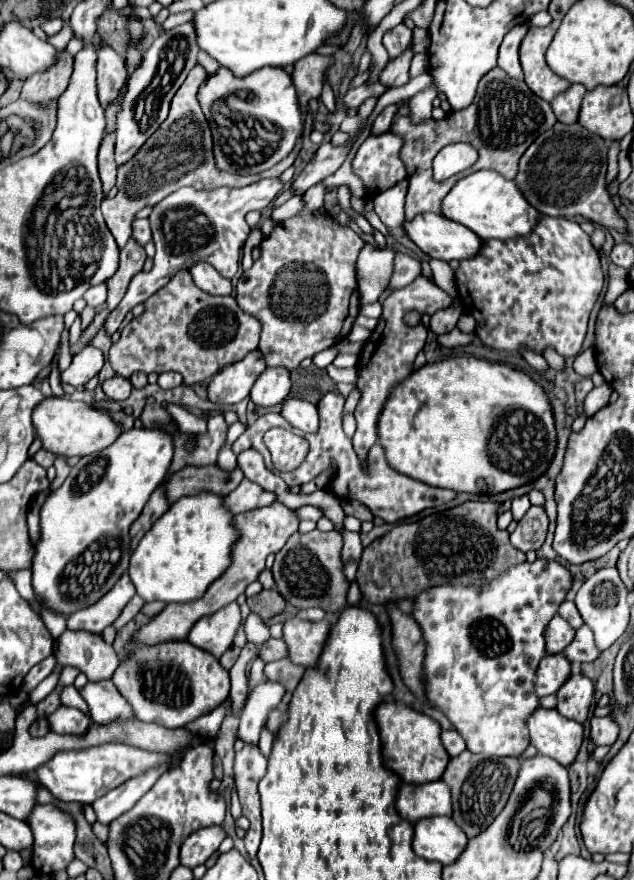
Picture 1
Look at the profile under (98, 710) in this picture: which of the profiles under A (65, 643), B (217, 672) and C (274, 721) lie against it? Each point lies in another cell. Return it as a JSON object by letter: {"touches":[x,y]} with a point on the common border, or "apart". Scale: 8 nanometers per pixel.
{"A":{"touches":[100,680]},"B":{"touches":[124,698]},"C":"apart"}

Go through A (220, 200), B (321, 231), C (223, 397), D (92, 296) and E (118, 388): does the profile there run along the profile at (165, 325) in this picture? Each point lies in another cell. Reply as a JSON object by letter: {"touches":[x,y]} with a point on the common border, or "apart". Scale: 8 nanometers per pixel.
{"A":{"touches":[165,284]},"B":{"touches":[253,315]},"C":{"touches":[231,363]},"D":"apart","E":{"touches":[122,376]}}

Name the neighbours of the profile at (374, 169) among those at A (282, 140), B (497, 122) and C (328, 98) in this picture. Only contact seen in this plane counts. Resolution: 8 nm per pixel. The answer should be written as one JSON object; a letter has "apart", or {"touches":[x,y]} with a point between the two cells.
{"A":"apart","B":{"touches":[399,152]},"C":"apart"}

